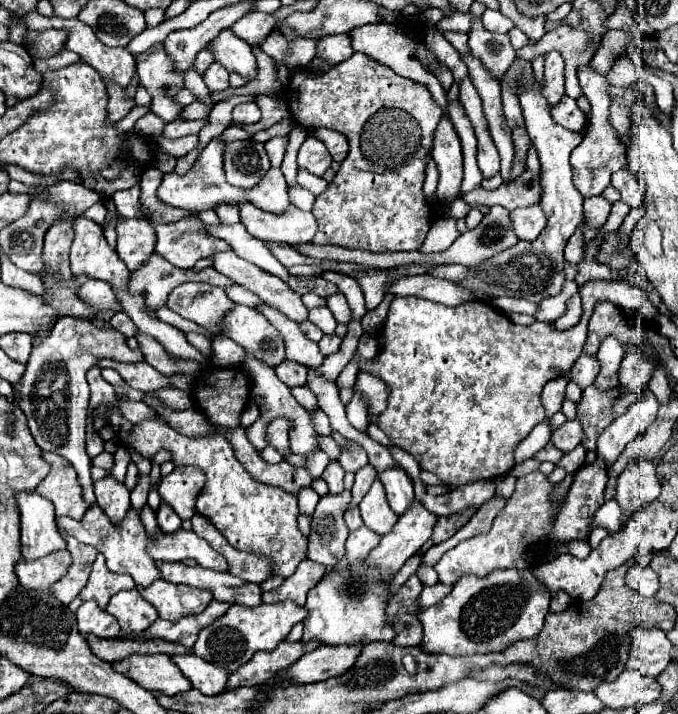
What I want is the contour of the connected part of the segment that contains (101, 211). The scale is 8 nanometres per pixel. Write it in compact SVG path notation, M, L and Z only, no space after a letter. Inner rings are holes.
M95 203L93 207L89 207L85 213L83 213L87 219L93 219L95 223L105 223L105 215L107 215L107 209L103 203Z

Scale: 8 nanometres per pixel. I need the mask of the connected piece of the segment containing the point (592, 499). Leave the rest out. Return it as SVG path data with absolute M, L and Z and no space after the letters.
M597 459L595 463L585 463L583 467L579 467L575 471L573 485L571 485L571 489L569 489L565 501L563 501L563 507L559 509L559 515L553 523L553 533L549 533L549 537L553 537L555 541L561 541L561 543L569 543L569 541L575 541L575 539L587 541L593 515L605 503L603 491L605 491L607 479L609 479L607 477L607 465L601 459Z

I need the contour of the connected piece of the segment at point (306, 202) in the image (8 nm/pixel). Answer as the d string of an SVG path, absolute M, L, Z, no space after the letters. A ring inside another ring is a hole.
M295 185L295 187L289 187L289 199L291 199L291 203L293 203L295 207L299 207L299 209L303 209L303 211L311 211L313 201L315 201L315 195L313 195L311 191Z

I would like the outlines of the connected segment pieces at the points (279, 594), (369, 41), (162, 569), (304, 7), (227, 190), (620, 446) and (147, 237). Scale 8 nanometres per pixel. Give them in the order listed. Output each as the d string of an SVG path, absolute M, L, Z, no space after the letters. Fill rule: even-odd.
M309 559L301 561L297 571L291 577L287 577L279 589L263 593L263 603L279 603L279 601L291 599L297 605L305 605L305 597L309 589L313 589L321 581L325 571L327 569L319 563L313 563Z
M385 23L385 25L363 25L363 27L355 27L349 31L349 37L351 37L351 45L353 45L353 51L357 53L363 53L363 55L369 55L373 61L389 67L391 71L395 71L397 75L403 75L403 77L409 77L417 83L425 83L433 95L433 99L443 107L443 111L447 113L447 97L445 97L445 89L441 87L439 79L433 77L431 73L425 71L423 65L419 65L417 57L415 57L415 51L417 51L417 37L409 31L403 31L399 25L391 25L391 23Z
M159 561L157 569L161 573L161 579L169 583L181 583L191 585L197 589L209 589L217 601L237 603L245 607L257 607L261 605L261 587L257 583L243 581L241 577L235 577L231 573L219 573L203 567L187 567L183 563L167 563Z
M295 1L289 7L279 7L275 13L259 13L253 11L245 17L241 17L231 29L233 33L239 33L239 38L243 39L250 46L256 46L257 40L264 40L271 29L277 27L279 21L283 21L289 13L293 11L311 11L317 3L315 1Z
M215 137L205 151L201 153L201 157L197 159L197 163L193 165L193 169L187 175L177 175L177 173L169 173L163 179L163 185L159 187L157 195L163 203L171 205L171 207L181 207L187 211L201 211L201 209L215 209L219 203L229 203L229 205L239 205L241 201L245 201L245 191L237 189L233 185L229 185L225 181L225 173L223 173L223 151L225 151L225 141L221 137Z
M643 387L635 405L631 405L625 415L621 415L617 421L613 421L613 425L609 425L609 429L605 429L605 433L601 433L597 441L597 455L611 465L637 435L645 433L658 409L655 395L649 391L649 387Z
M121 219L117 223L117 253L129 267L139 269L153 255L155 233L153 225L145 219Z

